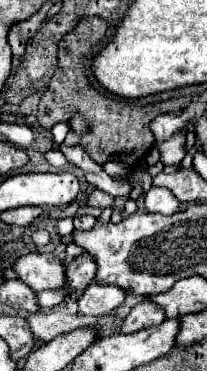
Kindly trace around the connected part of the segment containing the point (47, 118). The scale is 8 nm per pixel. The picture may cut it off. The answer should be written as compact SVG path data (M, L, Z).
M85 17L77 23L77 27L67 33L59 41L59 63L57 63L57 73L53 73L53 79L47 85L47 91L43 93L37 109L37 121L43 129L51 129L57 123L70 124L73 113L81 113L89 121L89 133L84 135L76 134L71 128L65 138L65 145L81 145L93 161L99 165L107 161L123 161L129 167L135 167L147 151L153 147L155 137L149 129L149 123L153 117L159 113L169 113L169 111L179 111L189 105L189 97L179 97L179 99L169 99L161 101L155 105L129 105L117 97L107 95L105 91L97 89L91 77L91 67L89 61L91 57L107 43L111 35L111 29L105 19L101 17Z

